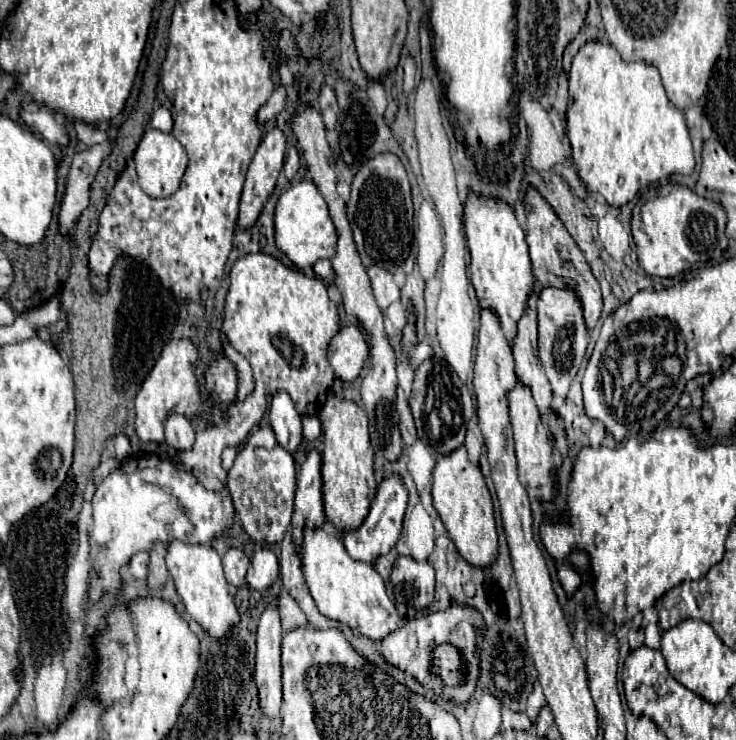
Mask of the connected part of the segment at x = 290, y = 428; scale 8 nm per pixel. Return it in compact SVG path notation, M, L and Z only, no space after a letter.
M278 390L276 394L272 394L268 416L278 442L288 452L294 454L302 442L302 422L300 422L300 414L294 410L294 402L288 392Z

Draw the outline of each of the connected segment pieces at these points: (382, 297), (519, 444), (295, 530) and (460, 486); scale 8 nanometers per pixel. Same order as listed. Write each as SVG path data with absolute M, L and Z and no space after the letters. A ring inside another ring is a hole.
M370 266L368 268L368 276L370 276L370 284L376 296L376 302L382 310L386 310L392 302L400 300L400 290L392 280L392 274L380 266Z
M516 378L516 386L508 392L508 408L510 408L510 424L514 432L514 444L516 444L516 458L518 458L518 480L530 494L530 498L538 500L552 500L554 498L554 480L552 480L552 470L554 460L552 460L552 442L548 438L548 428L544 426L538 406L532 398L532 392L528 386Z
M310 450L300 466L294 514L292 514L292 540L300 548L306 528L322 528L326 522L322 504L322 474L320 474L320 452Z
M464 446L436 460L432 472L432 500L448 530L450 540L454 542L462 558L474 566L490 566L498 554L498 534L492 498L480 468L468 460Z

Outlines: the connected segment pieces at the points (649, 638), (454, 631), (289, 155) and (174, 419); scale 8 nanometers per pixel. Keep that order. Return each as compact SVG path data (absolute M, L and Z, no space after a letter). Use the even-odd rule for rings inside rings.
M648 624L646 628L644 628L644 634L646 634L646 646L648 648L654 648L654 650L658 650L660 648L660 630L658 630L658 626L656 624Z
M454 604L454 606L450 606L444 612L430 612L430 614L424 614L422 618L418 618L418 620L404 622L396 632L392 632L390 636L386 636L382 640L380 654L382 654L382 658L388 664L392 664L394 668L402 668L408 676L416 678L424 688L434 690L436 694L444 696L446 700L462 702L464 704L464 702L470 700L470 696L472 696L472 692L476 688L478 674L472 674L470 672L472 668L466 666L468 668L468 676L466 676L464 686L460 686L460 688L448 688L440 678L436 678L434 674L430 674L430 654L436 648L436 644L450 642L450 644L454 644L454 646L460 648L462 658L466 660L466 664L478 664L480 662L480 658L478 658L478 638L482 634L482 626L484 626L484 618L482 618L482 614L476 608Z
M292 146L286 150L286 160L284 160L284 174L288 180L292 180L298 166L300 166L300 156L298 156L298 150Z
M170 414L166 420L166 444L182 452L182 450L192 450L194 440L196 438L192 424L180 414Z

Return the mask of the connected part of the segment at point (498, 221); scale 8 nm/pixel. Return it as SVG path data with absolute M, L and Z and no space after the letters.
M470 190L464 202L464 232L470 250L470 280L476 288L480 306L492 308L498 314L504 334L512 344L516 336L516 322L520 320L526 308L526 300L534 290L534 276L524 230L516 220L514 208L504 198L480 196Z

